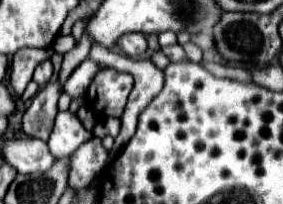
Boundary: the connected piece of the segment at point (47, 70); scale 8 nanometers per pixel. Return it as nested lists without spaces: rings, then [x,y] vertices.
[[[43,60],[37,68],[35,68],[35,74],[33,74],[33,80],[39,84],[39,88],[43,88],[53,76],[53,64],[51,60]]]

